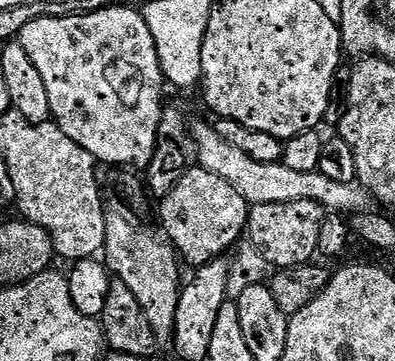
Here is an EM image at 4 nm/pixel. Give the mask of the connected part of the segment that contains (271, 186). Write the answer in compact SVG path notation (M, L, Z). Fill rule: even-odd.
M194 121L191 126L191 136L197 145L197 156L199 159L200 169L207 172L215 172L215 176L223 176L223 180L227 180L234 188L235 192L239 192L239 196L243 196L243 200L248 202L250 206L258 206L259 204L289 204L291 200L315 200L315 204L319 204L327 212L365 212L370 209L371 195L368 190L357 184L339 184L335 180L331 180L328 176L323 176L320 170L315 172L295 172L291 168L287 168L285 163L272 162L271 164L259 164L259 160L251 160L251 156L247 156L247 152L235 148L235 144L227 144L227 140L223 140L223 136L219 136L216 125L205 122Z

